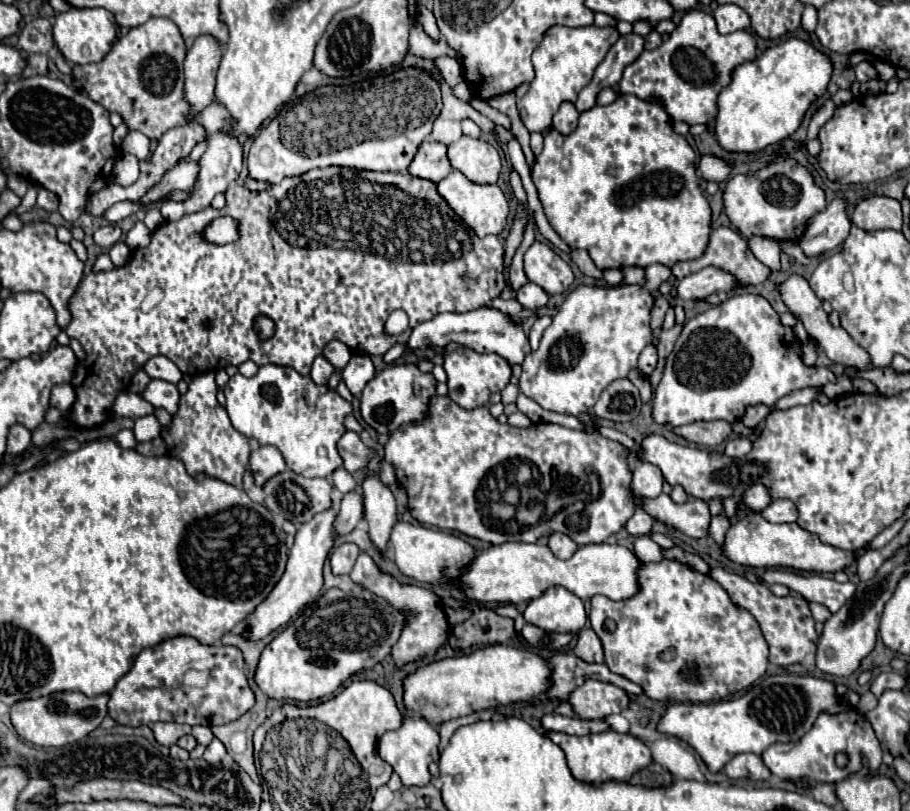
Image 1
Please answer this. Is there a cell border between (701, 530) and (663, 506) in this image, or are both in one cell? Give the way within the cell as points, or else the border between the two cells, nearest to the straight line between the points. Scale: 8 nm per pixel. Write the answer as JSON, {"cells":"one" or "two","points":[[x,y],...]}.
{"cells":"one","points":[[683,519]]}

